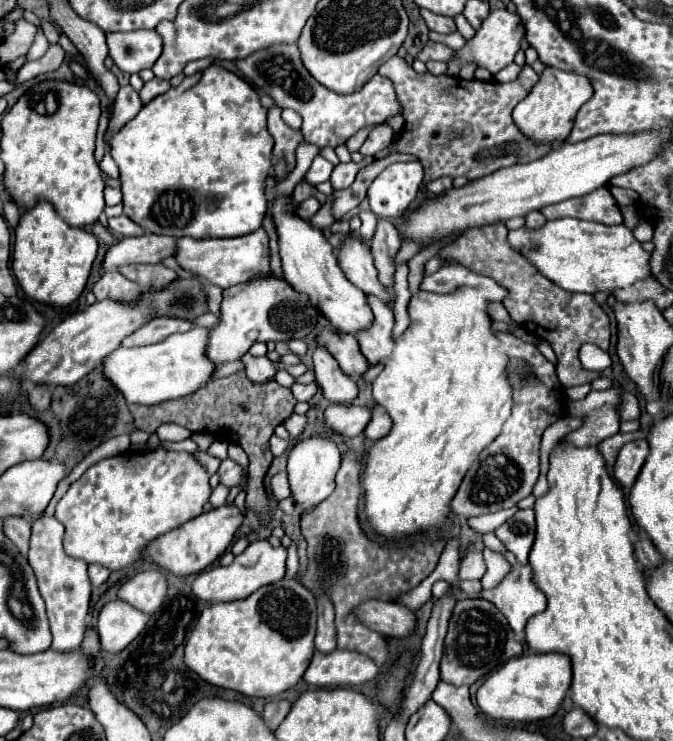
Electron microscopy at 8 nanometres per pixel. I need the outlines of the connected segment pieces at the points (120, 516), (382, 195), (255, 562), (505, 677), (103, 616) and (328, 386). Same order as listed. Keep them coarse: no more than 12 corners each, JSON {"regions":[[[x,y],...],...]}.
{"regions":[[[127,451],[57,503],[65,553],[111,571],[201,515],[193,453]],[[419,161],[385,167],[369,187],[377,217],[397,219],[423,183]],[[253,541],[197,575],[205,601],[237,601],[285,577],[287,549]],[[567,655],[509,659],[477,691],[497,721],[547,719],[571,687]],[[125,601],[107,603],[97,619],[101,649],[121,653],[149,615]],[[315,349],[315,379],[331,403],[351,403],[359,387],[337,361]]]}

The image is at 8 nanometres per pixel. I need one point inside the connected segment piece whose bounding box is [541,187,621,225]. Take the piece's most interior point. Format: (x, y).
(599, 206)

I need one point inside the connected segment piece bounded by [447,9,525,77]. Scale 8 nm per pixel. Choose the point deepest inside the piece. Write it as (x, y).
(494, 45)

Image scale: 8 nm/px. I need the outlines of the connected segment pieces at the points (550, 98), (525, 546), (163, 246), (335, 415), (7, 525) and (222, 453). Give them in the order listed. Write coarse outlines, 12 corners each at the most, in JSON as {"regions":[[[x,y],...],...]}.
{"regions":[[[545,67],[513,111],[537,143],[565,141],[591,99],[585,75]],[[533,509],[517,511],[495,535],[527,563],[535,539]],[[145,233],[107,249],[103,271],[159,263],[175,253],[175,237]],[[329,405],[327,425],[345,437],[361,435],[371,407]],[[3,521],[3,533],[27,557],[31,523]],[[221,439],[209,445],[207,453],[227,459],[229,443]]]}

